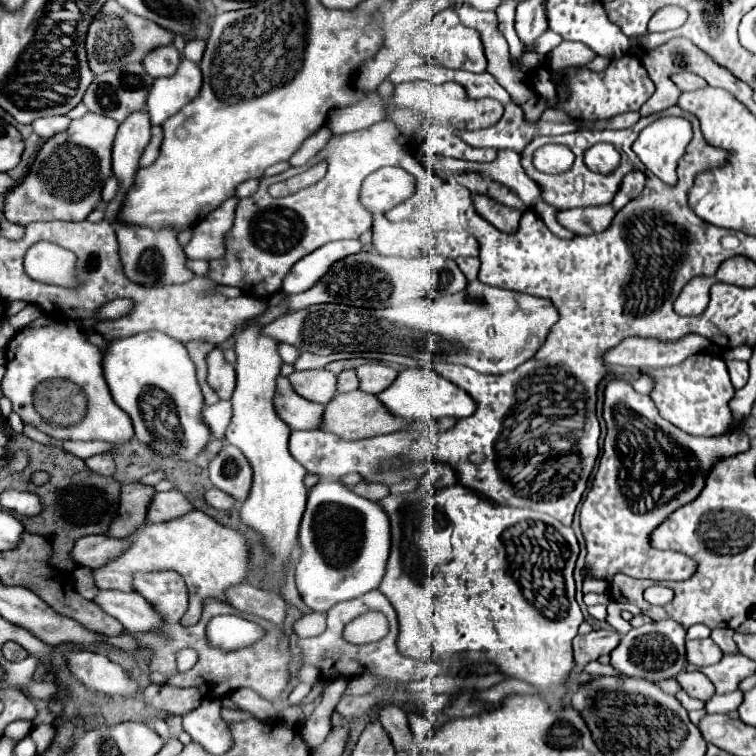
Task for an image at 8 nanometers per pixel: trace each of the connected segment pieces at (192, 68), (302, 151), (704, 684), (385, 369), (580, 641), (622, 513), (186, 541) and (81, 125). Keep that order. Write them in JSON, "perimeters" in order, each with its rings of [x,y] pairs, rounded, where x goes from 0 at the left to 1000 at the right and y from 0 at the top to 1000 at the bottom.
{"perimeters":[[[[241,81],[235,94],[225,102],[212,102],[204,107],[196,126],[196,152],[201,165],[214,165],[222,155],[235,149],[246,136],[251,136],[267,115],[265,89],[254,81]]],[[[429,165],[429,168],[423,168],[423,173],[418,173],[413,181],[407,181],[402,189],[399,189],[399,194],[384,208],[384,216],[386,218],[402,218],[413,205],[418,205],[429,192],[431,192],[431,187],[439,181],[439,173]]],[[[905,888],[894,898],[897,898],[897,903],[902,906],[902,911],[913,922],[937,927],[944,919],[944,906],[942,906],[942,901],[929,888],[915,888],[915,890],[913,888]]],[[[484,480],[471,488],[471,496],[476,501],[476,517],[500,522],[524,501],[526,493],[505,480]]],[[[812,832],[780,835],[778,840],[759,843],[759,872],[762,882],[772,882],[778,874],[791,872],[799,864],[807,864],[820,848],[820,840]]],[[[810,501],[799,517],[799,557],[804,565],[799,581],[799,597],[791,615],[791,631],[786,631],[783,644],[775,655],[775,665],[767,673],[767,697],[775,713],[775,750],[772,763],[780,766],[802,766],[807,769],[815,758],[828,758],[841,766],[889,766],[902,769],[910,766],[921,755],[921,745],[899,730],[865,726],[860,721],[860,708],[868,697],[873,697],[894,673],[915,665],[934,642],[934,631],[939,620],[979,597],[989,594],[989,575],[984,570],[968,570],[966,575],[955,575],[947,581],[915,578],[881,554],[873,552],[868,536],[857,522],[847,522],[836,515],[833,507],[823,501]]],[[[251,676],[241,684],[225,687],[220,692],[198,692],[193,689],[185,694],[172,710],[172,721],[164,731],[140,745],[138,750],[122,753],[124,769],[132,779],[156,779],[156,782],[175,782],[175,761],[183,755],[212,755],[228,753],[241,761],[249,776],[251,800],[241,816],[241,827],[259,827],[267,811],[267,792],[286,790],[296,795],[296,779],[323,769],[328,755],[328,718],[325,713],[312,705],[310,700],[294,697],[280,684]]],[[[114,149],[111,155],[98,157],[90,173],[61,184],[37,231],[8,255],[8,290],[24,298],[71,290],[111,292],[135,269],[135,247],[148,231],[148,189],[153,168],[153,157]]]]}

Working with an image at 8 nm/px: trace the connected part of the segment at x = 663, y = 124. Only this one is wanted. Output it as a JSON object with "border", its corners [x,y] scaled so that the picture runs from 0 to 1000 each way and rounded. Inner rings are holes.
{"border":[[[873,155],[847,173],[836,197],[847,213],[878,242],[894,242],[894,216],[915,184],[915,165],[905,155]]]}

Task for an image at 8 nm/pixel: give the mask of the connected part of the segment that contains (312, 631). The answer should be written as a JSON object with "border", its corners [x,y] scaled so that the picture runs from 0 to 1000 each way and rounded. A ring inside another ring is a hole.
{"border":[[[407,811],[399,813],[397,821],[389,827],[389,837],[394,843],[418,843],[431,832],[431,813],[429,811]]]}

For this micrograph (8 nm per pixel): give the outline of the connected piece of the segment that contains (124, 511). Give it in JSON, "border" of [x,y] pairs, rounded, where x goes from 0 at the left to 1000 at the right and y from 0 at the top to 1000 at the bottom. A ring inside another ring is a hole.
{"border":[[[185,639],[161,642],[156,681],[151,684],[151,689],[146,692],[146,697],[138,708],[151,710],[151,713],[169,710],[185,692],[190,692],[193,673],[196,673],[201,655],[204,655],[201,644],[193,644]]]}

